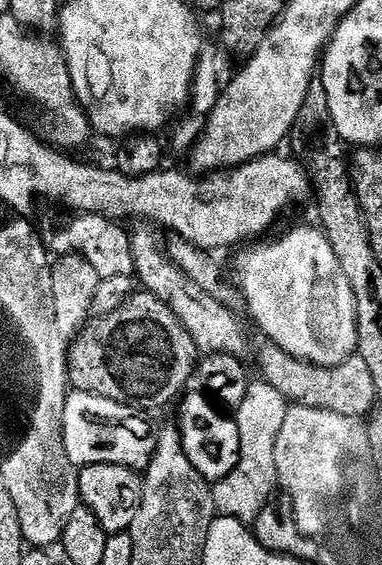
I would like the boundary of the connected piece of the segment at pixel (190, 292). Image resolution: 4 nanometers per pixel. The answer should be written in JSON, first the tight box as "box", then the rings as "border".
{"box":[131,222,248,357],"border":[[[144,222],[141,228],[131,229],[132,237],[132,253],[134,254],[134,273],[135,279],[141,280],[143,291],[152,292],[162,302],[168,304],[170,310],[182,322],[182,326],[190,334],[190,338],[194,338],[197,349],[201,353],[221,352],[222,354],[230,354],[231,356],[243,357],[244,351],[248,348],[248,336],[244,333],[244,328],[240,325],[240,316],[232,312],[226,306],[222,306],[222,302],[218,302],[214,298],[210,298],[210,294],[206,294],[201,290],[191,278],[173,262],[166,251],[166,240],[159,227],[153,226],[151,223]]]}

